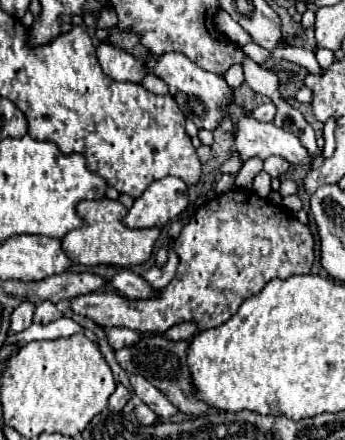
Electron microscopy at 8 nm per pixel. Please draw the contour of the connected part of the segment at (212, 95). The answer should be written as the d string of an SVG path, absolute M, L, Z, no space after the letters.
M117 27L111 31L109 41L125 51L129 51L131 55L135 55L141 63L145 63L157 77L161 77L167 85L169 85L169 93L173 95L173 99L177 101L179 109L183 111L183 115L187 119L191 119L199 129L209 129L215 131L217 125L221 123L221 119L227 115L223 111L223 107L227 107L229 103L233 103L235 91L225 83L225 79L221 75L203 71L201 67L197 67L195 63L191 63L185 55L181 53L165 53L161 57L153 57L151 51L147 51L143 45L139 45L139 37L133 33L121 33Z

